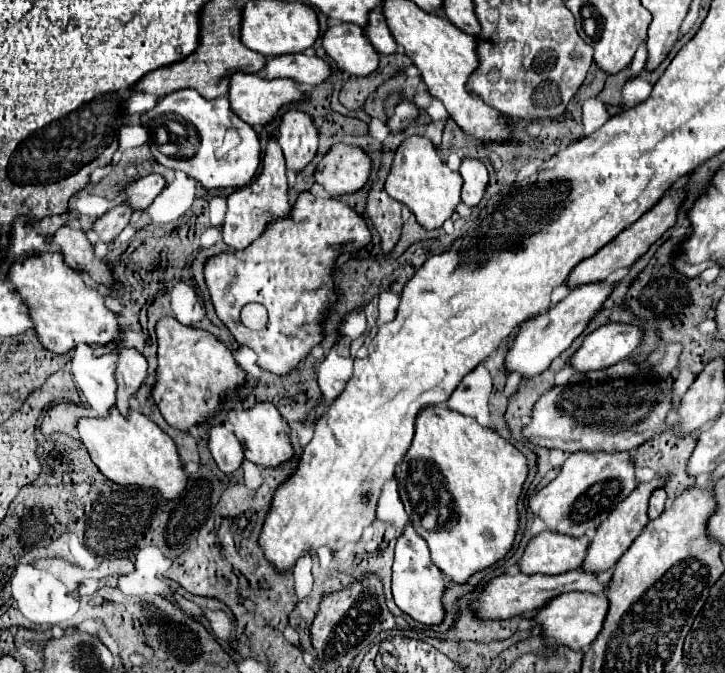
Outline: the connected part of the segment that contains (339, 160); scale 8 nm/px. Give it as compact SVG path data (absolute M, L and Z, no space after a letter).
M335 144L321 160L315 172L315 182L331 196L353 194L361 190L371 174L371 158L355 146Z

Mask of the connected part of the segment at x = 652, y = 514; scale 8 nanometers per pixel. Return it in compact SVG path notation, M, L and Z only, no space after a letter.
M655 490L651 500L649 500L649 518L655 520L657 516L661 516L661 512L665 510L665 500L667 500L667 494L665 490Z

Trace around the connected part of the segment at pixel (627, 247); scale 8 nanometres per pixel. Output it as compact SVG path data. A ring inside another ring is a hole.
M681 186L681 188L671 188L669 192L665 192L665 196L659 200L659 204L649 210L643 218L639 218L635 224L631 224L629 228L625 228L619 236L615 236L615 240L611 240L605 248L601 248L595 256L583 260L577 264L577 268L569 274L569 284L571 286L579 286L579 284L589 284L589 282L599 282L599 280L607 280L607 276L611 272L615 272L617 268L625 268L625 266L631 266L637 258L641 258L651 244L655 244L671 226L675 226L677 222L677 214L679 214L679 208L681 204L685 202L687 198L687 190Z

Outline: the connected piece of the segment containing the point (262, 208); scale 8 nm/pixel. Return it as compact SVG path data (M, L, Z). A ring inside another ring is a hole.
M269 140L261 174L253 180L253 184L249 184L241 190L235 190L227 198L227 214L225 214L225 222L223 222L223 242L235 250L245 250L265 232L265 228L273 220L289 218L291 204L289 204L287 192L289 192L289 186L287 186L287 176L285 176L283 152L281 152L277 140Z

